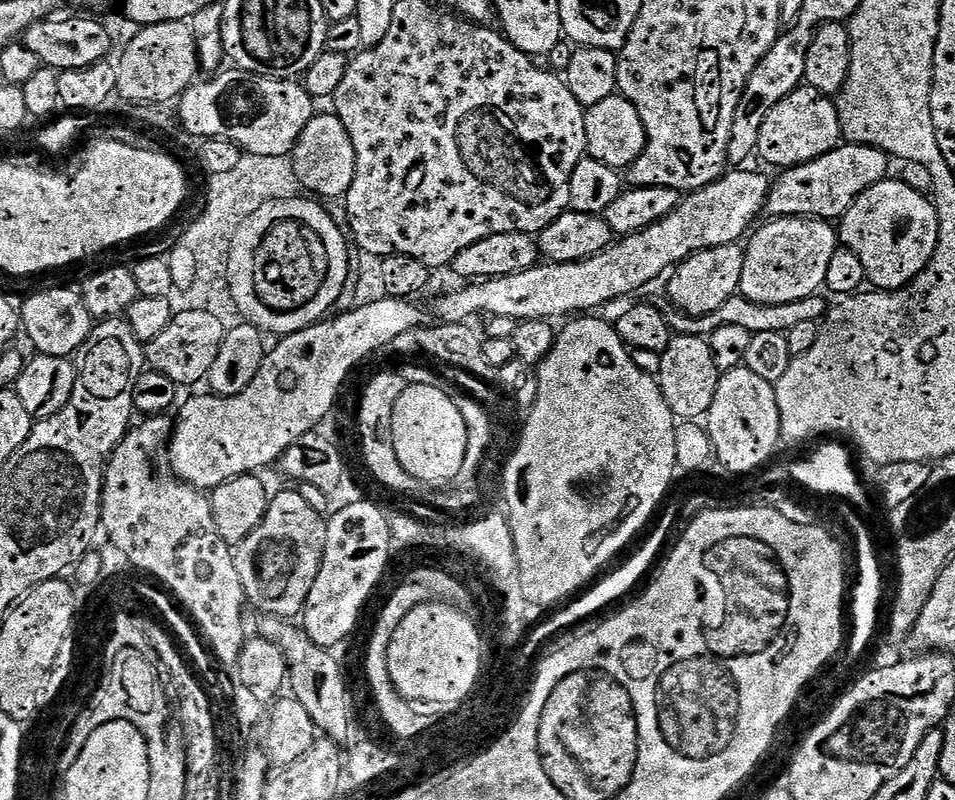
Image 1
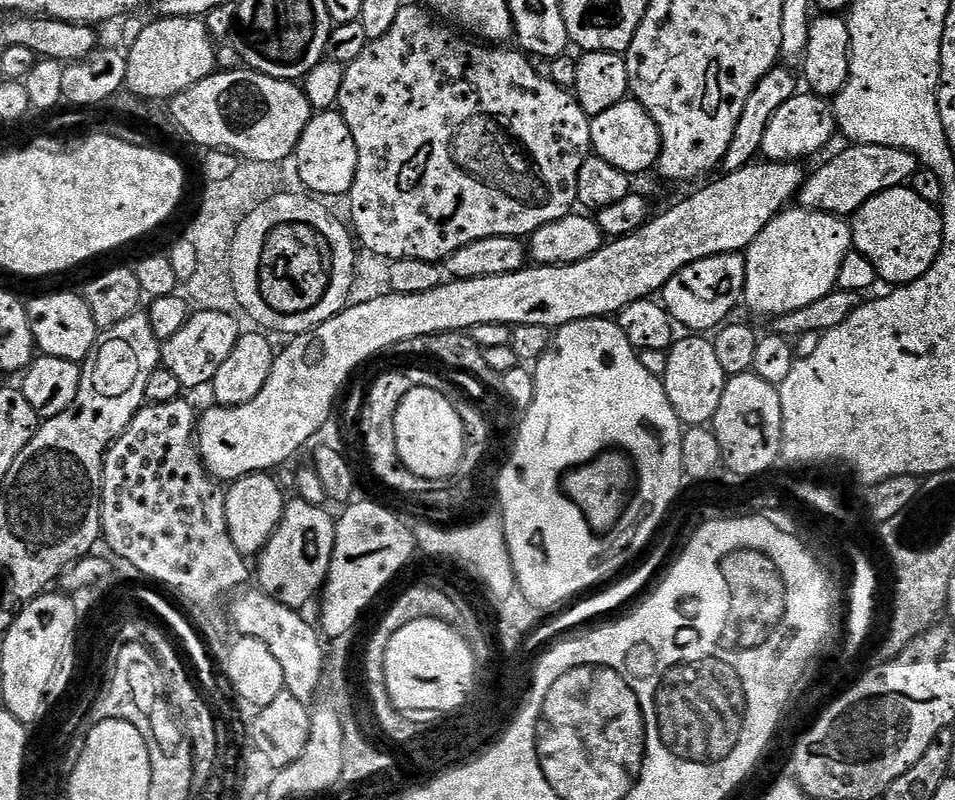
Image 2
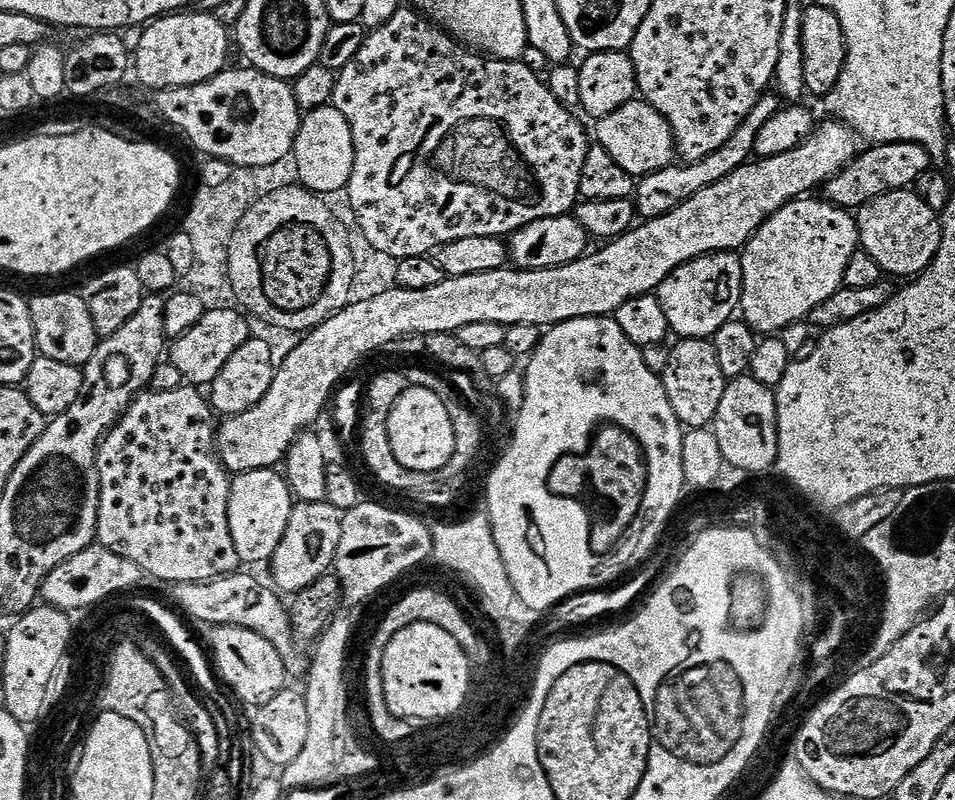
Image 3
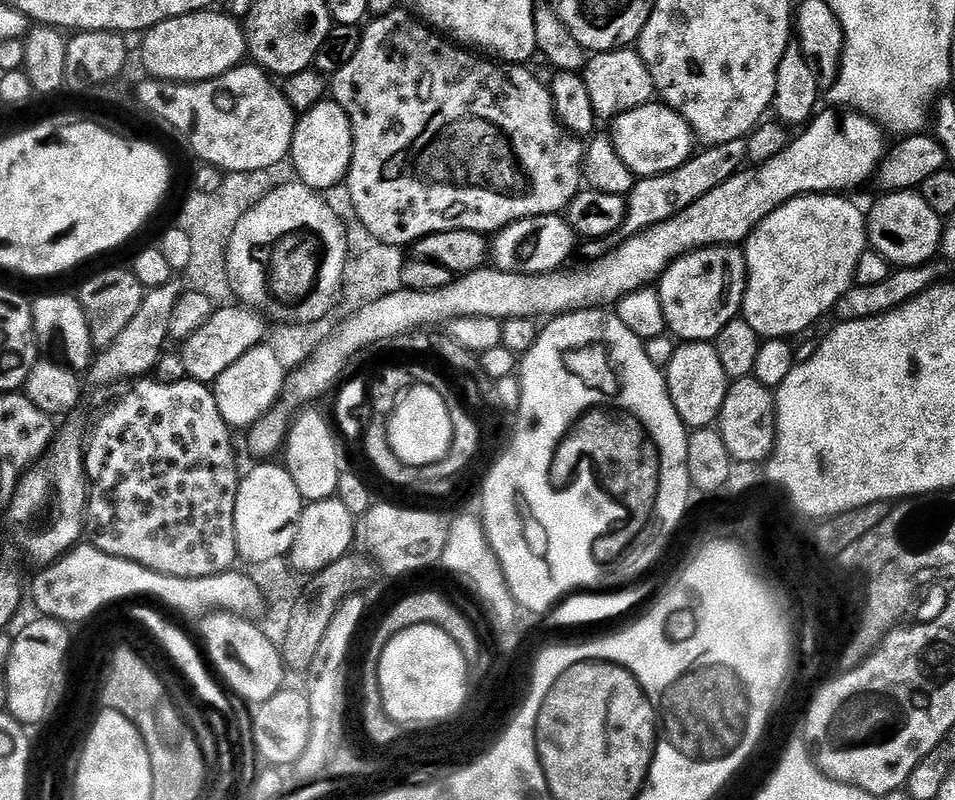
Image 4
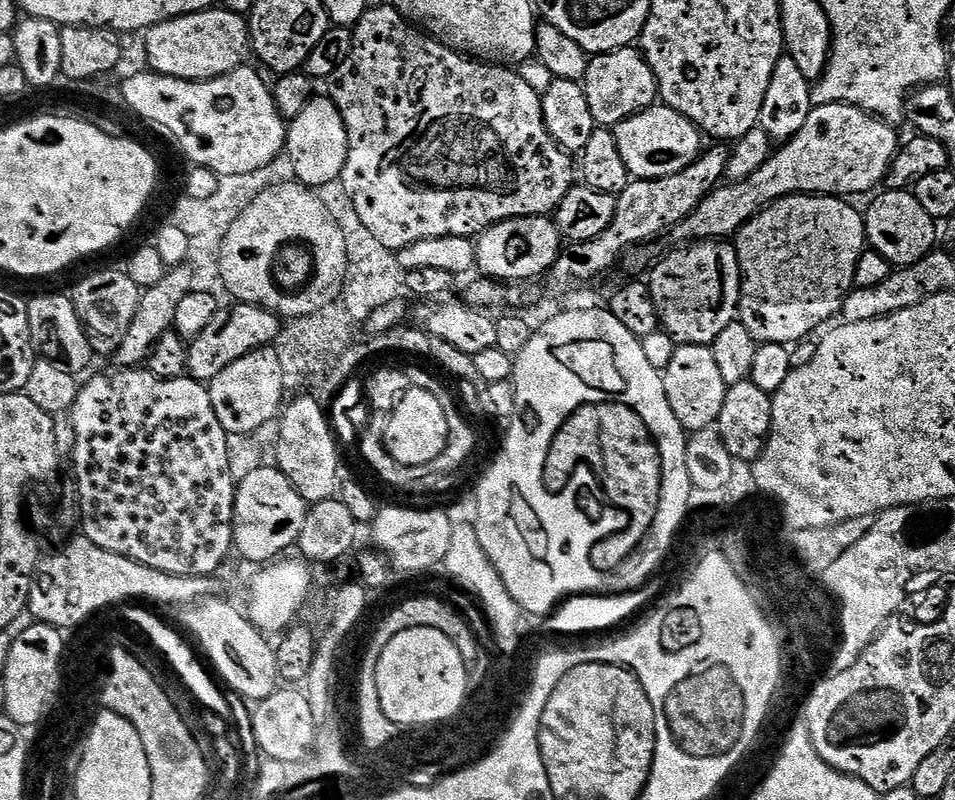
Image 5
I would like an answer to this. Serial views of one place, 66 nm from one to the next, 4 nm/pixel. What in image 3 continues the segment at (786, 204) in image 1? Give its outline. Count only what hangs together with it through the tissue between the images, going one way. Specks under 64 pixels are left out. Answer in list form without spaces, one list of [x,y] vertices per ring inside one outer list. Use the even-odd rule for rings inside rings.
[[[894,142],[873,144],[865,147],[833,180],[823,185],[822,192],[829,204],[840,208],[858,210],[887,192],[902,192],[911,189],[932,167],[932,155],[921,144]],[[825,192],[825,193],[824,193]]]

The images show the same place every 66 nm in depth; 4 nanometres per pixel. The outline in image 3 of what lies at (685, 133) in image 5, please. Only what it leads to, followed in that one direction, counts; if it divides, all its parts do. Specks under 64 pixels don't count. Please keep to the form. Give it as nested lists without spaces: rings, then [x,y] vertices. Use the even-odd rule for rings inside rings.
[[[643,98],[632,100],[626,106],[614,110],[614,114],[606,114],[600,120],[595,121],[595,139],[626,170],[630,175],[643,178],[651,172],[661,172],[663,168],[669,167],[677,155],[676,139],[672,128],[666,122],[654,106],[650,106]],[[673,156],[673,160],[672,160]]]

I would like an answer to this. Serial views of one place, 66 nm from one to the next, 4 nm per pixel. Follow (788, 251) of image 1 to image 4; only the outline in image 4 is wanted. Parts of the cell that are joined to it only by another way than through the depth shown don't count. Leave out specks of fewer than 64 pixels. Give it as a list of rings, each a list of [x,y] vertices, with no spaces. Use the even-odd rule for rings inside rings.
[[[844,194],[799,196],[783,204],[748,235],[743,245],[744,261],[748,267],[748,281],[744,291],[742,319],[750,322],[764,340],[793,338],[816,324],[836,307],[838,298],[846,294],[856,279],[858,258],[869,247],[868,221],[865,209],[859,208]]]

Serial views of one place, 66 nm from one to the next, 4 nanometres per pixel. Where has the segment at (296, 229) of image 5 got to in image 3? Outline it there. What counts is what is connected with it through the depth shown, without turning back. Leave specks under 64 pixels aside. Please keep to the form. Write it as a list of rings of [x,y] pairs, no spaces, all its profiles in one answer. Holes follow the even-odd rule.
[[[303,186],[283,188],[282,190],[274,190],[274,194],[266,194],[249,210],[246,218],[242,218],[242,222],[237,226],[236,233],[232,238],[232,245],[228,247],[228,283],[234,286],[234,294],[241,309],[247,310],[253,317],[256,315],[258,319],[265,320],[263,322],[265,325],[304,334],[321,324],[326,319],[325,313],[316,312],[320,310],[309,310],[302,314],[284,314],[284,312],[276,310],[262,296],[262,290],[260,290],[262,272],[260,272],[260,264],[258,264],[256,254],[254,254],[256,246],[262,240],[272,236],[276,230],[286,226],[290,220],[314,222],[318,226],[322,226],[322,222],[334,222],[328,214],[328,208],[324,205],[323,199],[317,193],[310,192]]]

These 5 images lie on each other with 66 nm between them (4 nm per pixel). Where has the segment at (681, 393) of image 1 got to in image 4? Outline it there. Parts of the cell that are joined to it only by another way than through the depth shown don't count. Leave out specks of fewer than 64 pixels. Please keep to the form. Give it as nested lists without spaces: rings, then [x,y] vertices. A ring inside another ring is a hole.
[[[684,342],[677,347],[674,358],[670,358],[666,369],[668,393],[674,402],[674,410],[682,418],[685,428],[695,430],[698,428],[711,428],[720,419],[722,402],[726,402],[728,385],[730,383],[726,370],[722,370],[722,361],[718,358],[718,350],[712,342]]]

